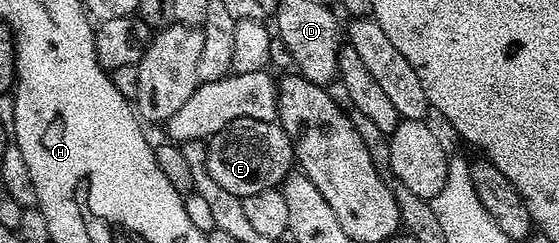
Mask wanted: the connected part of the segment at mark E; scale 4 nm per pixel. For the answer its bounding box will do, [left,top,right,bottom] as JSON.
[205,118,296,198]

